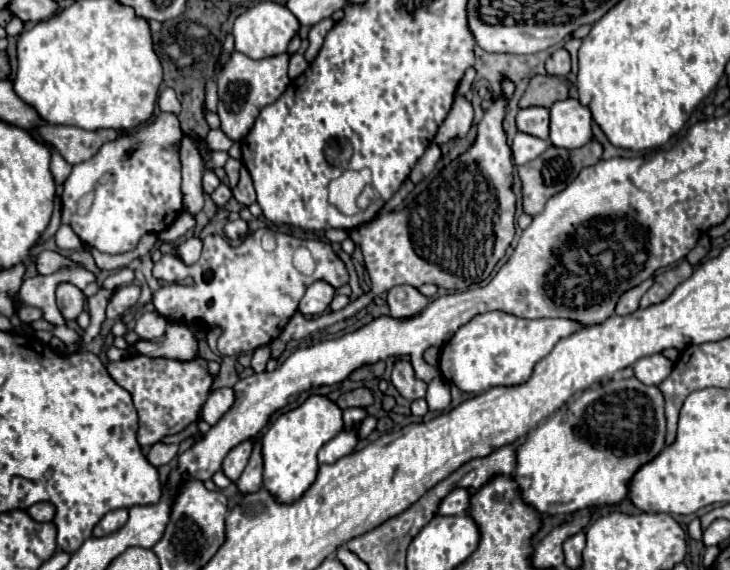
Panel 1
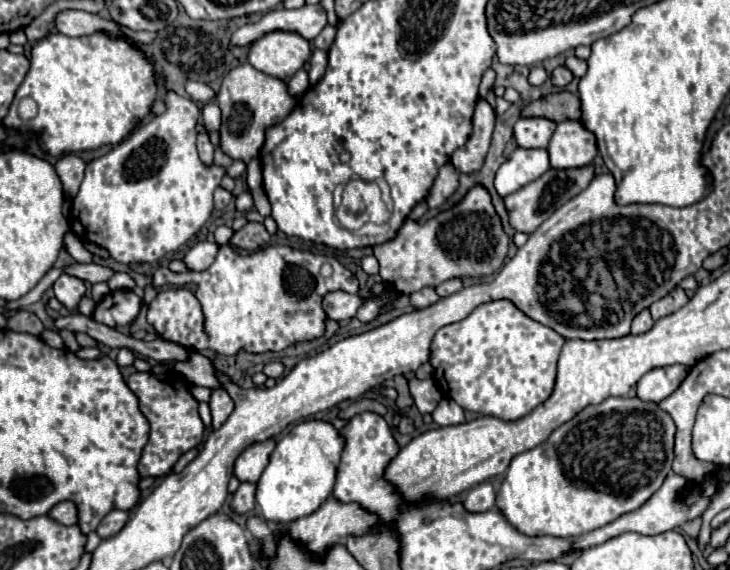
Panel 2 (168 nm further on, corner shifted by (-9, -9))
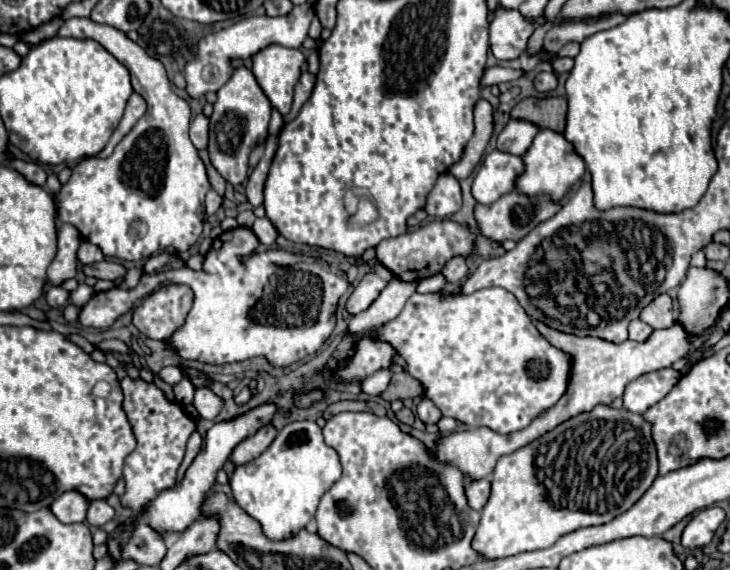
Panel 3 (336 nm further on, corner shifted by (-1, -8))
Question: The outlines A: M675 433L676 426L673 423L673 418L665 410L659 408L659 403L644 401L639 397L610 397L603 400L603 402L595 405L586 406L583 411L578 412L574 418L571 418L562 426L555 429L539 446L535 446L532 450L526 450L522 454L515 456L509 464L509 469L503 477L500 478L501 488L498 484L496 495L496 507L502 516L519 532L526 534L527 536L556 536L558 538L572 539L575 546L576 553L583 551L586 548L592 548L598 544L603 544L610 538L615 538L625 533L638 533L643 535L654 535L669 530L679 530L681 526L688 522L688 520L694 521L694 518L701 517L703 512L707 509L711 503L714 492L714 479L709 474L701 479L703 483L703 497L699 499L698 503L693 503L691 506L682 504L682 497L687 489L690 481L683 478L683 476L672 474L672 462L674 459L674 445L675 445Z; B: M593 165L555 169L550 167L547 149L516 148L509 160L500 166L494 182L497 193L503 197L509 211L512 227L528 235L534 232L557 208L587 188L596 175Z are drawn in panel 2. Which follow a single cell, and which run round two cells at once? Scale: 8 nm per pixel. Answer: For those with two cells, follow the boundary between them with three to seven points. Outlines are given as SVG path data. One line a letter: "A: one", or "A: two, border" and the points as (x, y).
A: two, border (671, 474), (641, 506), (572, 539)
B: two, border (549, 166), (541, 175), (512, 191), (504, 199)

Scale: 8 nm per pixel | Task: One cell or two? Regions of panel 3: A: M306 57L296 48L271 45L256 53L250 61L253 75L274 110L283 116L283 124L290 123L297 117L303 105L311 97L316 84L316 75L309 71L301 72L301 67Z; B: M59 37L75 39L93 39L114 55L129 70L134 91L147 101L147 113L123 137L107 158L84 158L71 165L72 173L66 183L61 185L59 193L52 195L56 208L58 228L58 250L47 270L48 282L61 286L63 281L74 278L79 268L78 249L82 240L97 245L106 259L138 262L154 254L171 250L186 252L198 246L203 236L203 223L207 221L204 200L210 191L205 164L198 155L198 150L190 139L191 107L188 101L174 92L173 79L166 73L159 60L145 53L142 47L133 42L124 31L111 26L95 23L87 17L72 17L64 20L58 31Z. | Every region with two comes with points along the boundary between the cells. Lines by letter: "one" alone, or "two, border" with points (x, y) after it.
A: two, border (302, 73), (293, 88), (291, 107), (284, 116)
B: two, border (57, 223), (61, 221), (72, 224), (82, 239)

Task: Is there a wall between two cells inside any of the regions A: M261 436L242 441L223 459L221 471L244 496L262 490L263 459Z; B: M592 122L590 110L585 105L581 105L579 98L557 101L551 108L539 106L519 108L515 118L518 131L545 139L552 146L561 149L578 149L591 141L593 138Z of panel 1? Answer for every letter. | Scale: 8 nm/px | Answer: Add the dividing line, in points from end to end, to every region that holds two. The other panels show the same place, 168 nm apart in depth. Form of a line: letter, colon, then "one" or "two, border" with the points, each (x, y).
A: two, border (255, 438), (247, 463), (233, 484)
B: two, border (549, 108), (548, 124), (547, 140)

